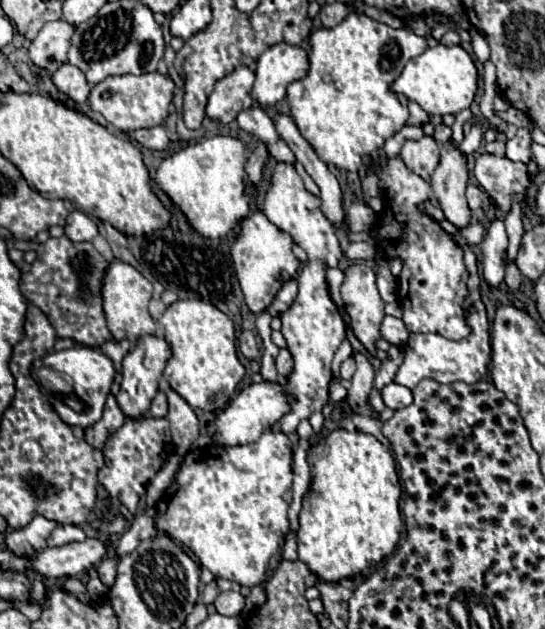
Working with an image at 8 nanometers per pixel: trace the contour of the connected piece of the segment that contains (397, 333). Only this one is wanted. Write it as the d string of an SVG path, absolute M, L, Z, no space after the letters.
M386 315L382 319L382 325L380 325L380 335L382 335L382 339L386 339L392 345L404 345L408 341L408 335L410 333L406 331L402 319L396 319L396 317Z

